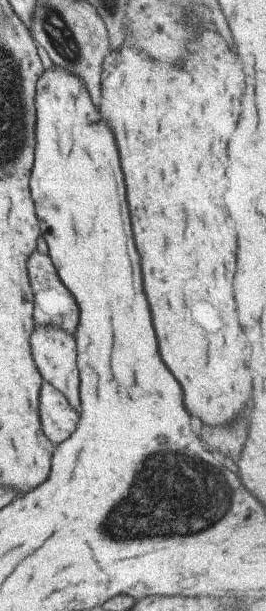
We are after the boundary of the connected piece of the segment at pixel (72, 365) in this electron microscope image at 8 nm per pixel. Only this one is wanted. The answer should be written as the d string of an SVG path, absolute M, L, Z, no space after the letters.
M34 327L29 337L29 350L44 382L53 385L68 403L77 411L80 411L79 400L79 371L77 368L77 351L75 337L67 331L60 331L61 327Z

